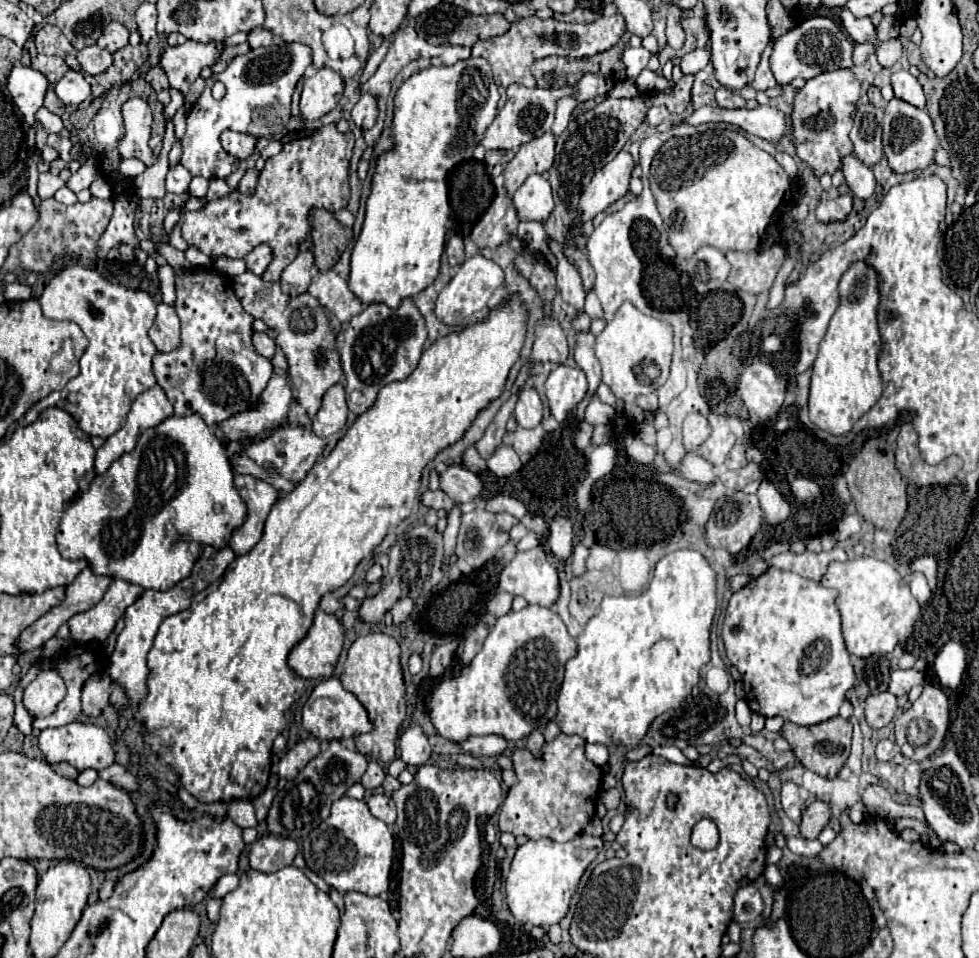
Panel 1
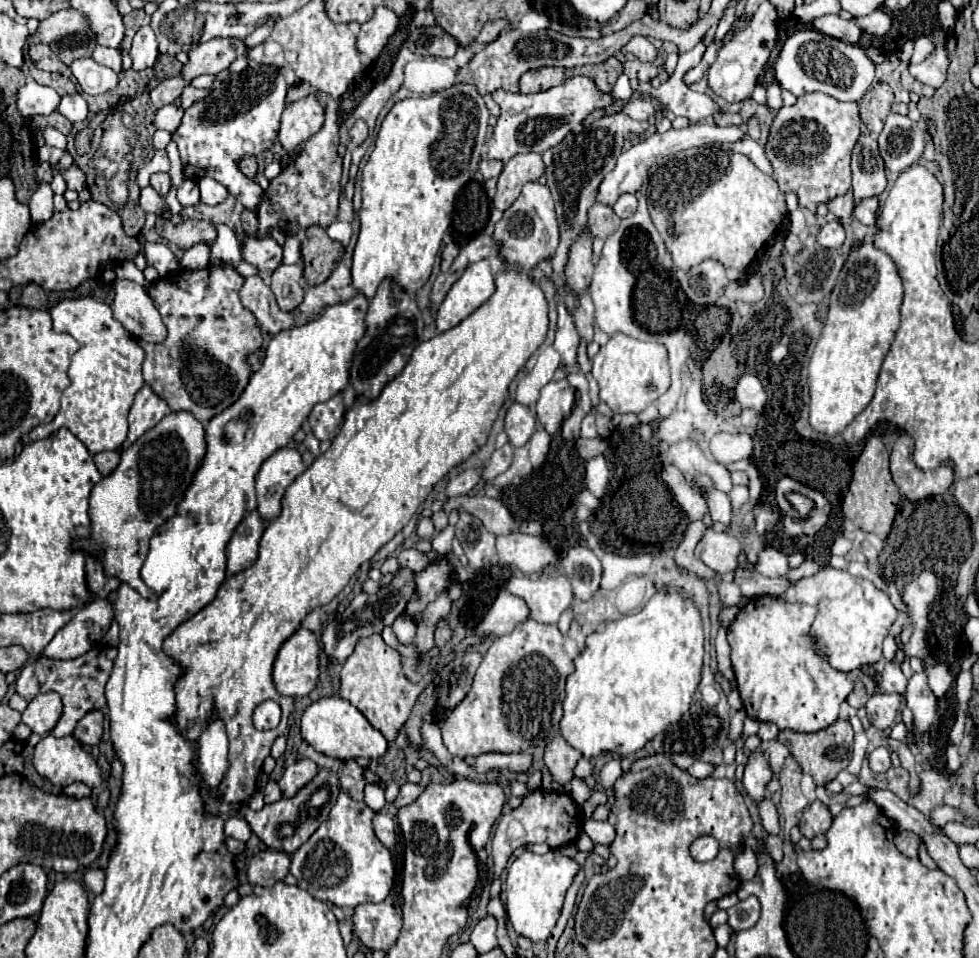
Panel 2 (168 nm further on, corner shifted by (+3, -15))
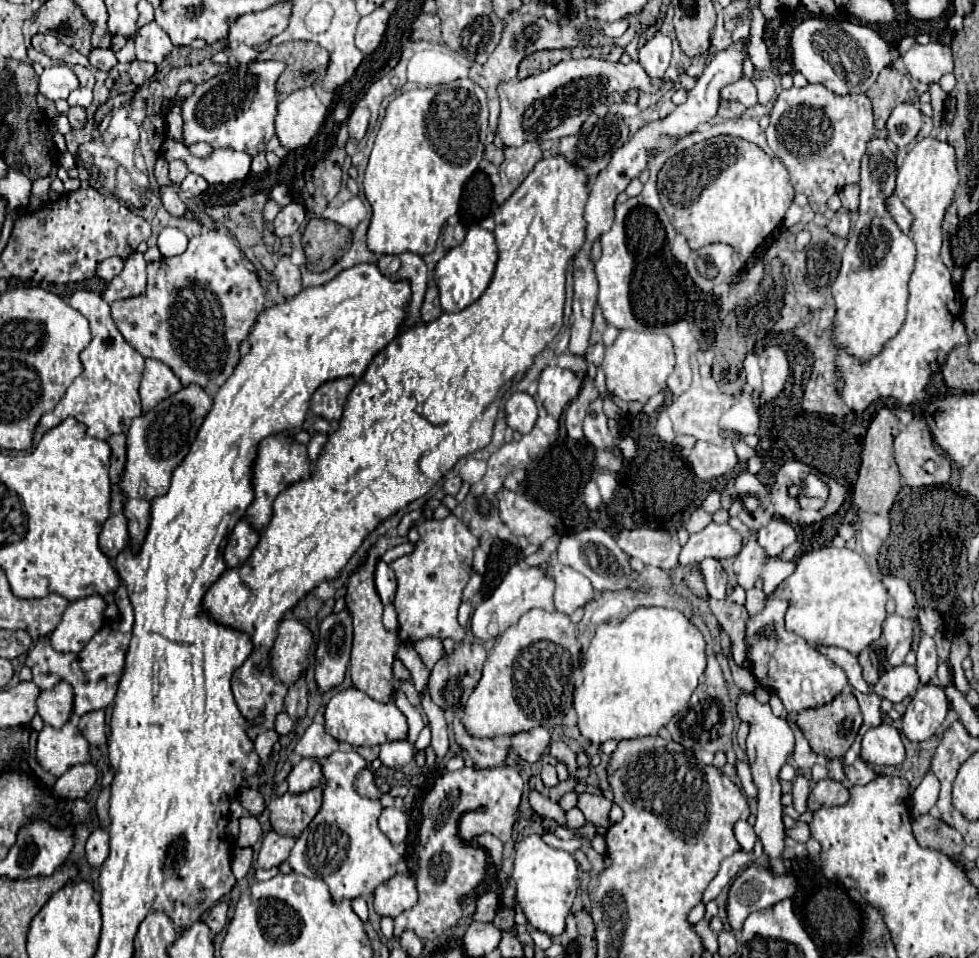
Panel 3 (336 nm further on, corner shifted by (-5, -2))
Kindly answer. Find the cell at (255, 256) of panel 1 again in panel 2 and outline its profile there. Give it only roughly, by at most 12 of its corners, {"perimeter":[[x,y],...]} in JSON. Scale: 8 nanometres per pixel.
{"perimeter":[[273,237],[241,241],[243,259],[273,271],[281,265],[283,247]]}

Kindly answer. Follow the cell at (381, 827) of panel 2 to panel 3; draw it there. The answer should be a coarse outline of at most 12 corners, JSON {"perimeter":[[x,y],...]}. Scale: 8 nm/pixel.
{"perimeter":[[385,808],[379,828],[393,846],[407,838],[407,814]]}

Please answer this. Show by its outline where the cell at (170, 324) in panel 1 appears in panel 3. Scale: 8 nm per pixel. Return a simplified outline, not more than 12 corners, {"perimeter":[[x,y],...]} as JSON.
{"perimeter":[[141,252],[103,292],[105,302],[143,294],[147,262]]}

